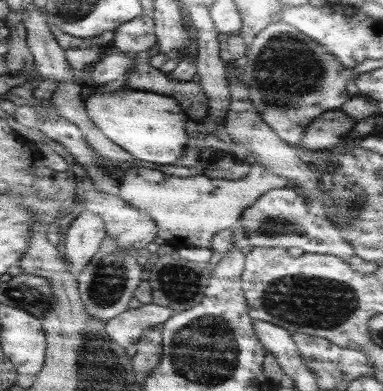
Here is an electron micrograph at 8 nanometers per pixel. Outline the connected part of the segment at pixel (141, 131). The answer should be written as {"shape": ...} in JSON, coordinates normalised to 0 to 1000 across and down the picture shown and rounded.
{"shape":[[[368,230],[225,238],[222,289],[238,315],[300,371],[316,371],[345,407],[392,412],[410,422],[452,422],[488,379],[483,286],[460,253]]]}

